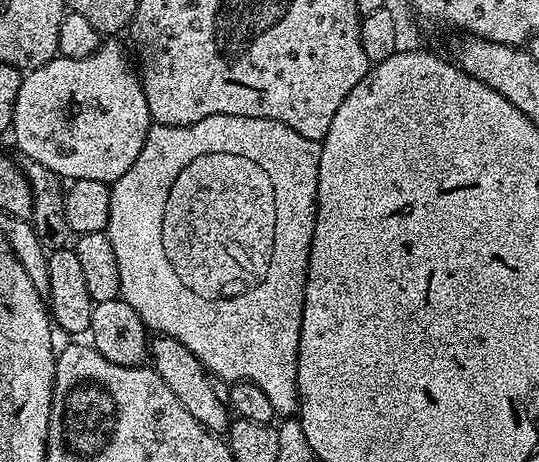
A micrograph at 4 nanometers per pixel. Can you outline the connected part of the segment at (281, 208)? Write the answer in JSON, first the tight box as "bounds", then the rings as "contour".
{"bounds":[105,115,321,417],"contour":[[[217,115],[204,117],[204,121],[196,121],[183,127],[154,125],[146,134],[140,157],[132,161],[128,173],[121,175],[110,189],[105,233],[112,241],[112,249],[116,249],[116,261],[120,264],[121,299],[132,305],[132,309],[136,309],[151,332],[172,337],[192,349],[192,353],[205,365],[210,375],[225,379],[229,384],[243,382],[259,387],[264,397],[272,401],[272,409],[278,417],[294,417],[298,413],[298,346],[304,313],[306,270],[312,233],[316,229],[321,152],[319,140],[300,137],[296,129],[288,129],[288,125],[271,119]]]}

